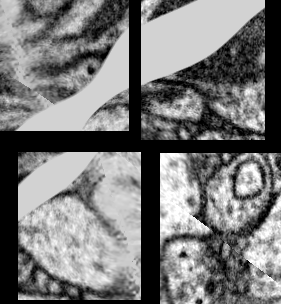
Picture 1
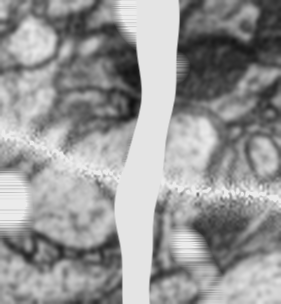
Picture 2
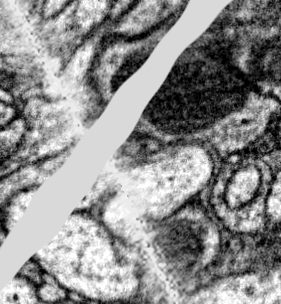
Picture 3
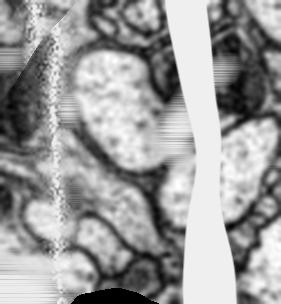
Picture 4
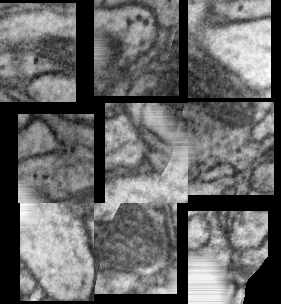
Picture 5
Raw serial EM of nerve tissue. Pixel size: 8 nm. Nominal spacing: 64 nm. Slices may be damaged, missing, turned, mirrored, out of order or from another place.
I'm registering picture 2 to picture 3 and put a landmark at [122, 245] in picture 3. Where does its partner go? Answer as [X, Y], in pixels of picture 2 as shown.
[107, 197]

